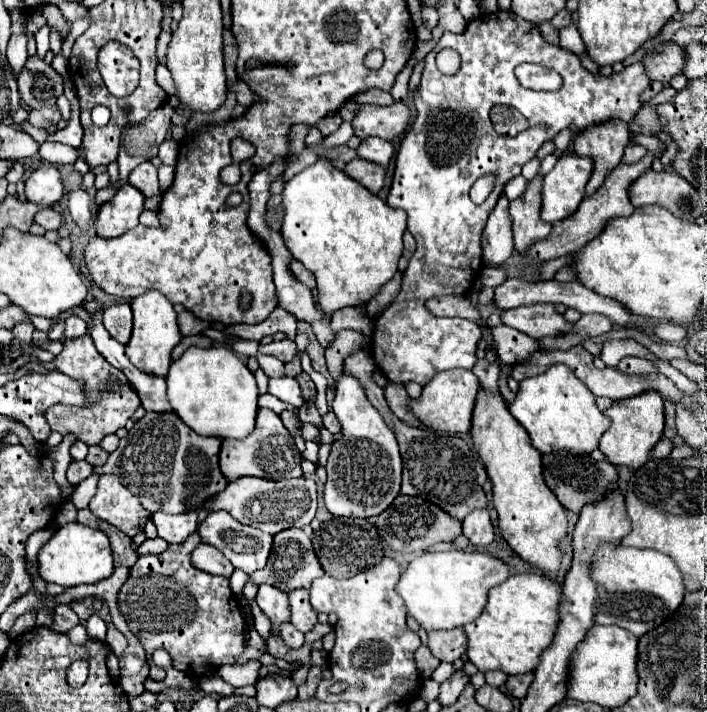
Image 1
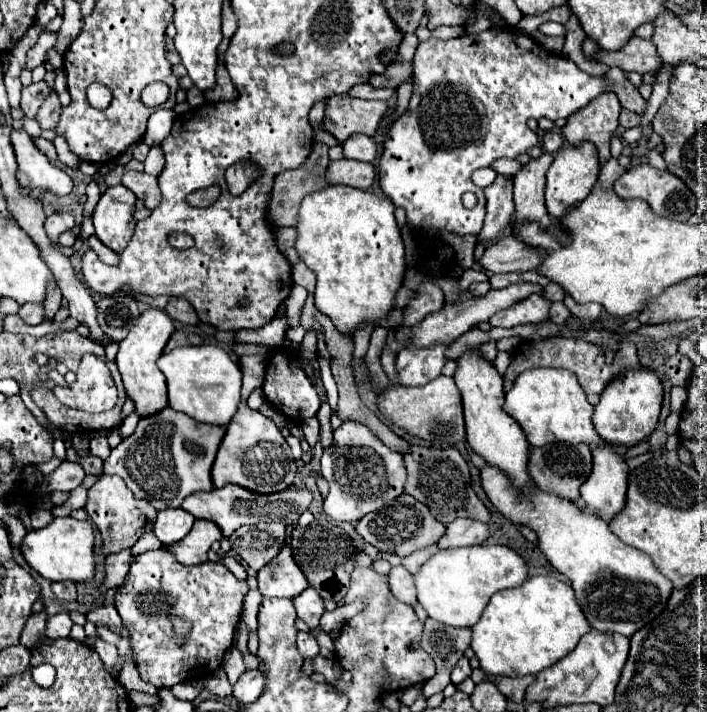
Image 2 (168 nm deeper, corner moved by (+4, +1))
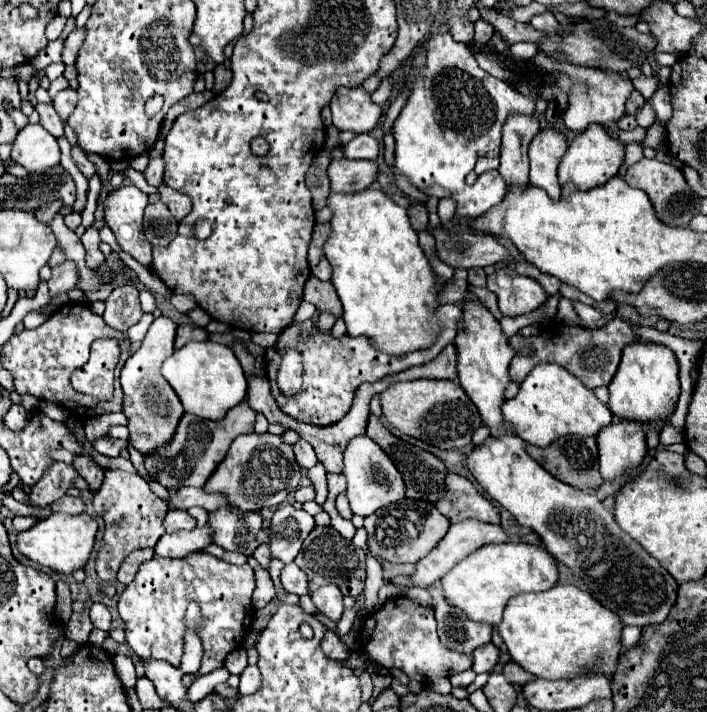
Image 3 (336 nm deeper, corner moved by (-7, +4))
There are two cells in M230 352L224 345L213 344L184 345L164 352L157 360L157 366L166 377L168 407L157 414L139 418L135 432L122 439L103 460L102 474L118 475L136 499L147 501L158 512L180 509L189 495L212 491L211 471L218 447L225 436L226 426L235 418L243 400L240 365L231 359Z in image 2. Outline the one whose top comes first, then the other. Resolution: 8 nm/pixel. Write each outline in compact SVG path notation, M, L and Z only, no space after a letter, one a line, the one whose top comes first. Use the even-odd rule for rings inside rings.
M213 344L184 345L164 352L157 366L166 377L168 406L206 425L229 425L243 400L240 365L231 359L230 352L224 345Z
M165 407L157 414L139 418L135 432L103 460L102 474L118 475L136 499L147 501L158 512L180 509L189 495L214 489L211 471L225 432L226 427L206 425Z

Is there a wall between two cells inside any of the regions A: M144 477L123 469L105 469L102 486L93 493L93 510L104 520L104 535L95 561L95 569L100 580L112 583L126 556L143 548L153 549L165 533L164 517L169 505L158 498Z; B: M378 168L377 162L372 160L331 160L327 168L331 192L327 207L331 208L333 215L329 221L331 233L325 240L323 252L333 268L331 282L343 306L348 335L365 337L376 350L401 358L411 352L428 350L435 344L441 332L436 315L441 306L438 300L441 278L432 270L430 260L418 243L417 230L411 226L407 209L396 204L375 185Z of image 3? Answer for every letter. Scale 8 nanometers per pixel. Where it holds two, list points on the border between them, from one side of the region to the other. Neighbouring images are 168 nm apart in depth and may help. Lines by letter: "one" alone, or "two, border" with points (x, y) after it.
A: one
B: two, border (374, 185), (353, 193), (331, 193)

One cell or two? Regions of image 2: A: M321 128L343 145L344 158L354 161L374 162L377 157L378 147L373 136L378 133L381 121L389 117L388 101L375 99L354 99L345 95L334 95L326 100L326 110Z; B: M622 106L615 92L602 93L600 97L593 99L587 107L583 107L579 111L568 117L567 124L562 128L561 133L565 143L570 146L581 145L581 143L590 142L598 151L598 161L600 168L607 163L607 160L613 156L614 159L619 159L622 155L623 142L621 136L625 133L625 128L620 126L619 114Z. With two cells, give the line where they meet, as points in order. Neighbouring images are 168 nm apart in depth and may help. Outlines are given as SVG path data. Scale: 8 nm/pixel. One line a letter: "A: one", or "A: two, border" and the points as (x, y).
A: two, border (371, 137), (362, 133), (354, 133), (341, 143)
B: two, border (619, 125), (614, 130), (609, 141), (609, 151), (612, 155)

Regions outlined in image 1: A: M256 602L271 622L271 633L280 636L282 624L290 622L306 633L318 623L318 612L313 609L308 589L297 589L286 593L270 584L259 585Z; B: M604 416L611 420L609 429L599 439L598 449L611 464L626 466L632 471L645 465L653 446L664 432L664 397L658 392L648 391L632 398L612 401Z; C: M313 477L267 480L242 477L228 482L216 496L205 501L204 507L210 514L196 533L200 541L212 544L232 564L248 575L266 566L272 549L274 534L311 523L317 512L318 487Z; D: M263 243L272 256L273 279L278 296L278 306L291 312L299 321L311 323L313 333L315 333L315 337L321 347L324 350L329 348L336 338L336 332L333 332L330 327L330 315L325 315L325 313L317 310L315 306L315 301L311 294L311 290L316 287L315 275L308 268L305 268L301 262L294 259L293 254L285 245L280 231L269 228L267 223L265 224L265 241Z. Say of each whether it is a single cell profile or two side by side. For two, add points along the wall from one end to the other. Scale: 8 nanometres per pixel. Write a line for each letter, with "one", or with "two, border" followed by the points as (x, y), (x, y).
A: two, border (288, 593), (289, 607), (290, 621)
B: one
C: two, border (210, 513), (212, 511), (224, 510), (240, 523), (256, 526), (273, 535)
D: two, border (293, 258), (289, 264), (290, 270), (310, 290)

